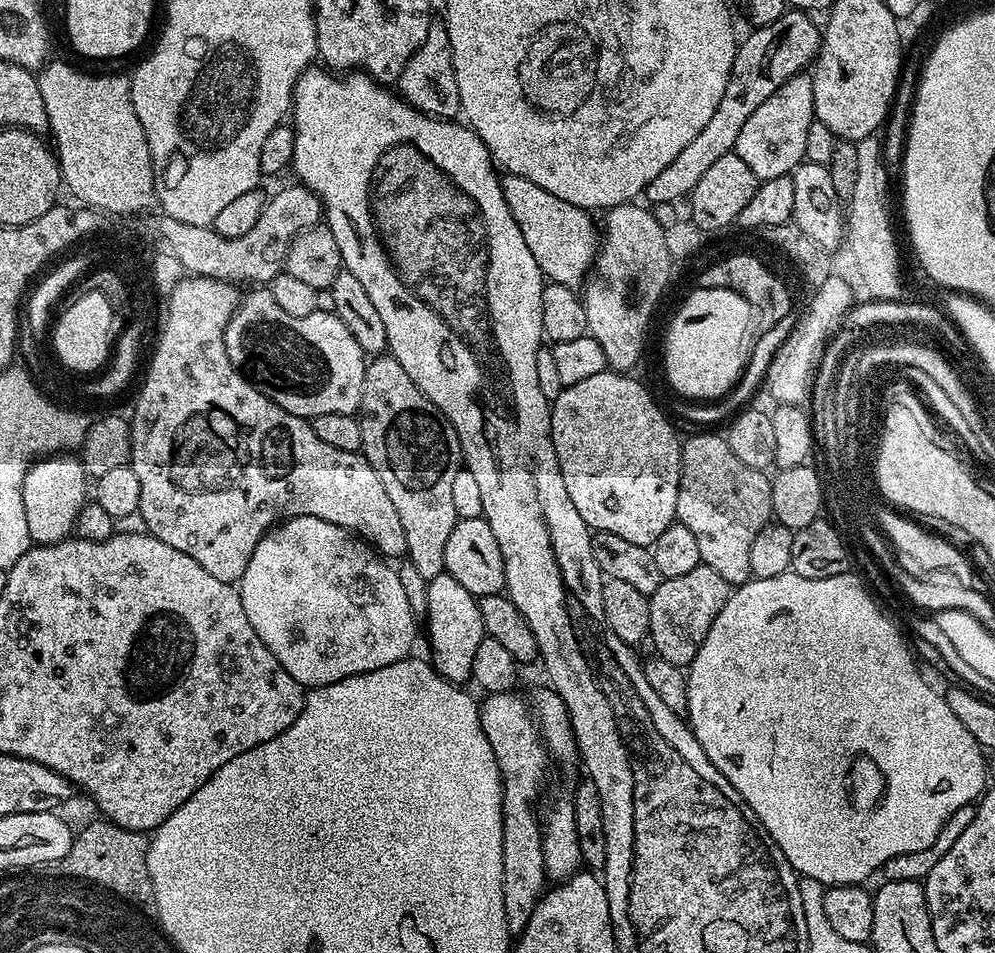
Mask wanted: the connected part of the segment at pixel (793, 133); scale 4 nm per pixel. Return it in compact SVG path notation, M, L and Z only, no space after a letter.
M808 74L791 76L782 87L774 90L754 114L750 114L750 119L744 123L741 132L738 134L738 142L734 149L738 158L754 170L757 181L763 182L770 178L782 178L791 174L799 164L805 163L804 155L806 154L806 130L810 130L816 111L814 110L814 86L812 77Z

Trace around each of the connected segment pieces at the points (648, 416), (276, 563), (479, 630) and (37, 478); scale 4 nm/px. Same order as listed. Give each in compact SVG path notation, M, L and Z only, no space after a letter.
M605 370L598 374L593 374L591 378L586 378L583 382L574 382L565 386L558 394L558 398L551 401L550 404L552 441L554 442L554 450L558 458L558 466L562 470L562 482L566 482L566 494L570 494L570 502L574 502L574 510L578 510L578 514L582 514L582 518L588 523L589 529L618 534L618 538L626 538L626 542L634 542L638 546L647 548L656 541L658 534L662 534L662 530L666 530L666 526L670 526L676 520L682 440L681 437L676 437L676 432L672 429L671 422L664 417L664 412L656 405L655 398L638 381L631 380L632 378L628 374Z
M294 516L277 523L265 532L264 537L254 546L254 554L250 554L250 562L238 581L238 591L242 598L242 607L246 609L246 618L250 618L250 626L258 633L258 638L266 642L270 654L282 662L282 670L290 674L305 689L321 688L334 682L342 682L342 678L350 678L358 674L366 674L370 670L382 670L382 666L390 666L394 662L405 659L412 648L412 639L416 636L414 628L414 613L410 602L406 602L406 590L400 581L400 573L395 567L391 568L389 561L373 550L359 536L351 533L342 526L334 526L334 522L326 522L322 518L309 516Z
M444 571L438 578L428 581L426 594L426 619L428 619L428 640L436 653L430 656L430 663L439 676L454 684L463 685L472 680L474 653L478 650L478 642L482 642L485 630L482 626L480 601L460 585L455 578Z
M60 454L38 460L28 469L23 483L23 509L30 536L36 544L56 544L67 539L75 529L77 518L87 503L84 465L74 456Z

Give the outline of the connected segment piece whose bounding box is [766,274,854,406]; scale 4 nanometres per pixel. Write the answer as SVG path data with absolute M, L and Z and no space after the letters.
M839 274L828 276L826 282L822 282L822 286L815 288L811 294L812 301L809 302L804 317L800 316L795 321L790 339L774 354L773 361L770 362L766 392L768 390L776 399L777 405L804 406L811 401L813 381L816 379L817 368L824 359L825 349L829 341L840 332L854 303L851 286Z

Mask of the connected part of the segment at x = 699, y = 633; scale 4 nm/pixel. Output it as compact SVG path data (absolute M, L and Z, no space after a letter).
M701 563L678 578L661 579L658 590L654 590L654 594L648 597L648 636L655 655L670 662L675 668L687 669L696 656L698 646L706 638L714 618L718 618L718 610L722 610L733 591L733 585L728 584L726 578Z

